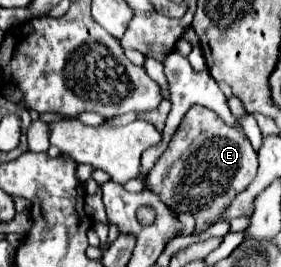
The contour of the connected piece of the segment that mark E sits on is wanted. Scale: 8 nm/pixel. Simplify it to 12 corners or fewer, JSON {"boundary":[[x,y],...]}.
{"boundary":[[194,105],[148,189],[196,217],[194,233],[250,185],[242,131]]}

